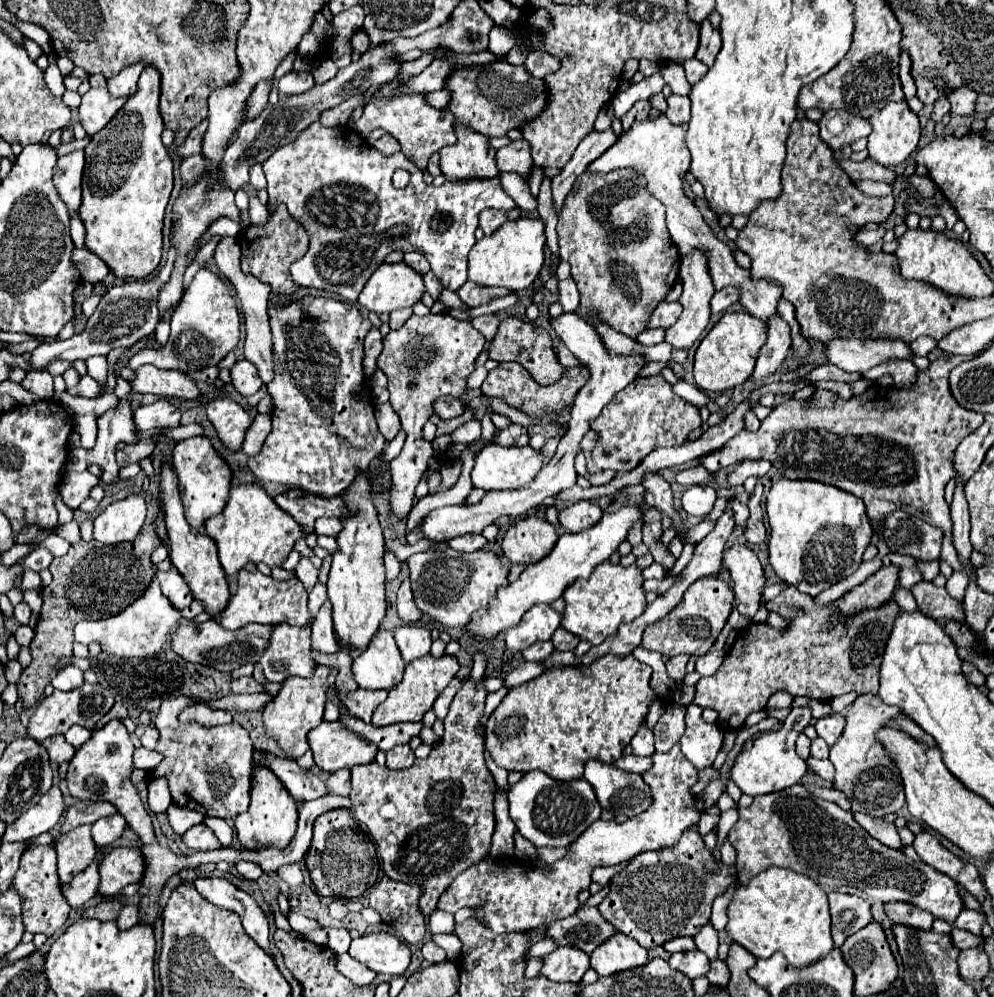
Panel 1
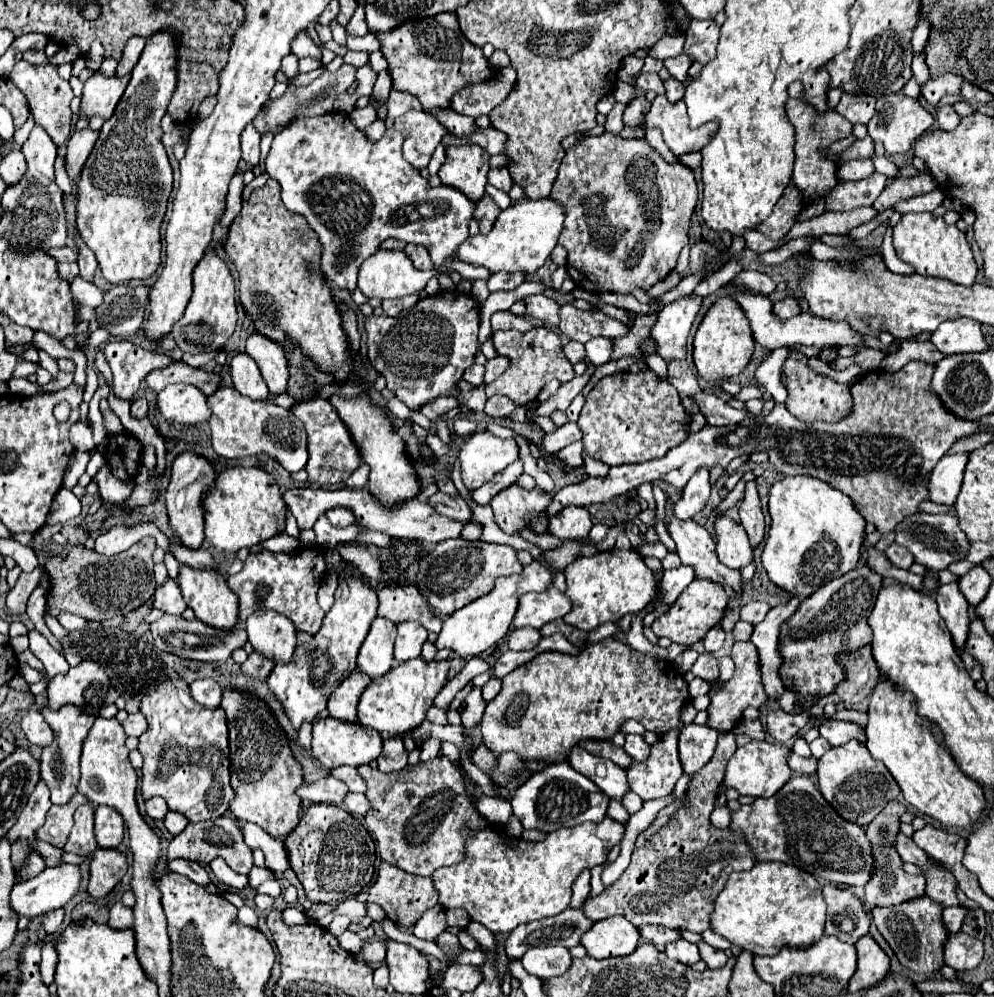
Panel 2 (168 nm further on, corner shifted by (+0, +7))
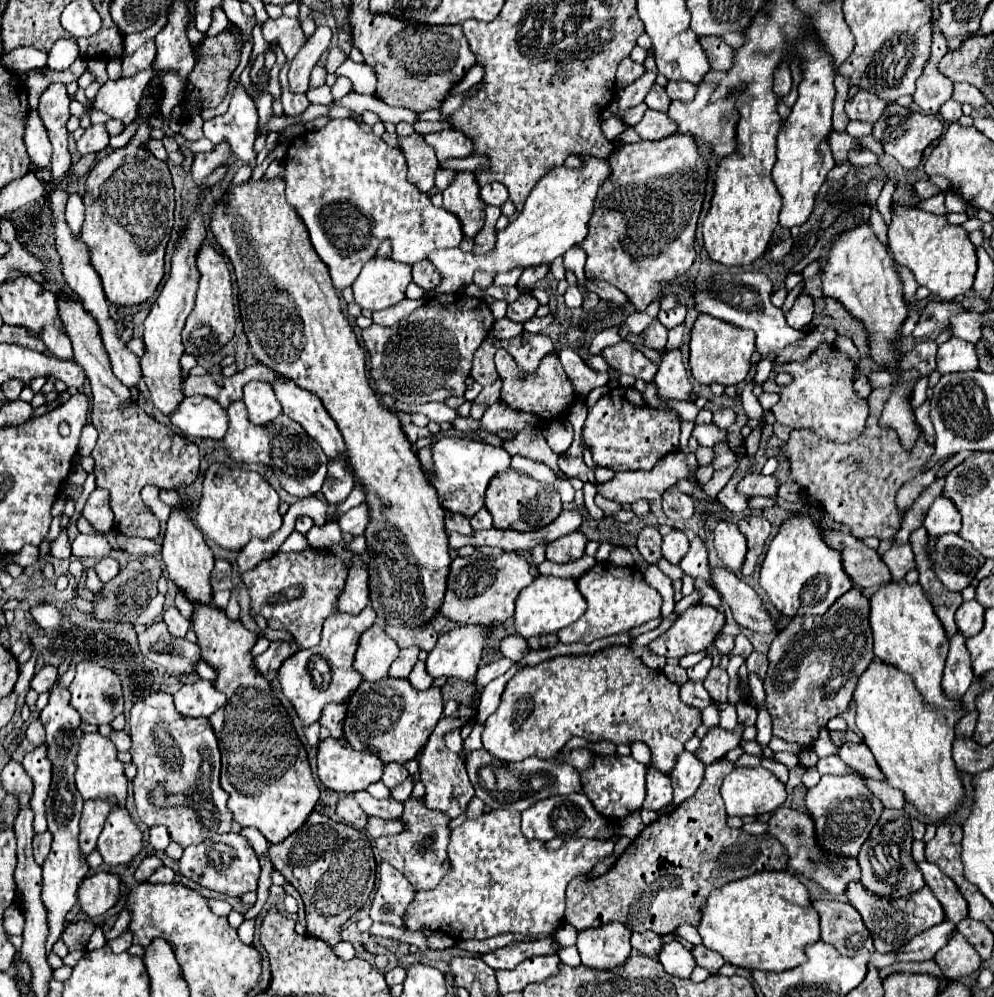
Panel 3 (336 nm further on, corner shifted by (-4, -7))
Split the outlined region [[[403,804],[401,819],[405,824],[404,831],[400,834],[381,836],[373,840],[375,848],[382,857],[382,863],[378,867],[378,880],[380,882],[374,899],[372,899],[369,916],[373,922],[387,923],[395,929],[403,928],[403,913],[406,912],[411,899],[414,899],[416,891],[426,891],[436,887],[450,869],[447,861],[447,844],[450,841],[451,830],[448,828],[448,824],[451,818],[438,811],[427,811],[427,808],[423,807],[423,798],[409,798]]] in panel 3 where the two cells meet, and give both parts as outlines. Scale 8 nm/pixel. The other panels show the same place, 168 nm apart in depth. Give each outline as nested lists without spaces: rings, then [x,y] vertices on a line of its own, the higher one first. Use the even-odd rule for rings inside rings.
[[[409,798],[403,804],[401,819],[405,824],[404,831],[396,835],[381,836],[373,840],[373,844],[378,852],[380,852],[379,855],[382,857],[382,861],[388,862],[388,864],[391,864],[392,867],[400,871],[401,874],[404,874],[404,877],[408,879],[408,882],[410,882],[411,887],[415,888],[415,891],[431,890],[441,882],[442,877],[450,869],[447,861],[447,844],[450,841],[451,830],[448,828],[448,824],[451,818],[438,811],[427,811],[427,808],[423,807],[423,798]]]
[[[382,861],[378,867],[378,890],[376,890],[370,907],[373,922],[382,922],[391,927],[403,928],[403,913],[414,899],[415,888],[408,879],[388,862]]]

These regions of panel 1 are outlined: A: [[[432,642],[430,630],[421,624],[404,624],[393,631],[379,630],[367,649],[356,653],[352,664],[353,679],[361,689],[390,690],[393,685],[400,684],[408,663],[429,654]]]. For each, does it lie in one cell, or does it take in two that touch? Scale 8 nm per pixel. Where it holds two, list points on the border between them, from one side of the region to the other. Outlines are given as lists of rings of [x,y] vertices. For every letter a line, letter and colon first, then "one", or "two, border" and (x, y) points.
A: two, border (393, 631), (393, 638), (397, 649), (401, 658), (407, 663)

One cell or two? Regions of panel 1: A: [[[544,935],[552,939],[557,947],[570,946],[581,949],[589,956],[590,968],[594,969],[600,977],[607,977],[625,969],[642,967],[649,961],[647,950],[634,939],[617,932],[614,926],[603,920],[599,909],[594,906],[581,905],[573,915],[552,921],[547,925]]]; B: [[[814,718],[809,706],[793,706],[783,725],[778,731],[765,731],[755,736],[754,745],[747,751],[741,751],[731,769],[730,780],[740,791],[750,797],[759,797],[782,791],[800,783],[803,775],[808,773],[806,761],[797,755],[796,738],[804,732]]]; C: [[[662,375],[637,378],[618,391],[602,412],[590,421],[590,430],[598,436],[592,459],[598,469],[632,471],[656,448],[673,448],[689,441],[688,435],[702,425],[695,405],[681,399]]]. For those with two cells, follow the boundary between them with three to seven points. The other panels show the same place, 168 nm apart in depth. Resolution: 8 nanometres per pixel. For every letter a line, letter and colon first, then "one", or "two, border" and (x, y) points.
A: two, border (616, 932), (604, 940), (589, 956)
B: one
C: one

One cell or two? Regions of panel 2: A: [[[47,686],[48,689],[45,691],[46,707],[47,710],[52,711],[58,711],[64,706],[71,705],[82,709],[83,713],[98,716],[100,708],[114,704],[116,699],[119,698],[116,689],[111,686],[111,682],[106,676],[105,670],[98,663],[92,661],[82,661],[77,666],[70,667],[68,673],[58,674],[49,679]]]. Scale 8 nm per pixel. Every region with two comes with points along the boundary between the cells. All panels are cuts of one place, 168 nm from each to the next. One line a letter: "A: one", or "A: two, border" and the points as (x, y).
A: one

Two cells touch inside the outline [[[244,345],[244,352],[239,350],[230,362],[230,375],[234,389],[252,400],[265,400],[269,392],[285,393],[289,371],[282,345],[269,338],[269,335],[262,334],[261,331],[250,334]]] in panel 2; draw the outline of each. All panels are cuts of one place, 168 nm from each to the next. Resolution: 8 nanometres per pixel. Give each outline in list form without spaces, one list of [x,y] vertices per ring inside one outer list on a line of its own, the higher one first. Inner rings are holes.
[[[261,331],[250,334],[244,345],[246,354],[256,361],[269,392],[285,393],[289,371],[282,345]]]
[[[246,351],[235,354],[230,362],[230,375],[234,389],[242,396],[252,400],[265,400],[269,389],[266,381],[262,379],[262,373],[251,356]]]

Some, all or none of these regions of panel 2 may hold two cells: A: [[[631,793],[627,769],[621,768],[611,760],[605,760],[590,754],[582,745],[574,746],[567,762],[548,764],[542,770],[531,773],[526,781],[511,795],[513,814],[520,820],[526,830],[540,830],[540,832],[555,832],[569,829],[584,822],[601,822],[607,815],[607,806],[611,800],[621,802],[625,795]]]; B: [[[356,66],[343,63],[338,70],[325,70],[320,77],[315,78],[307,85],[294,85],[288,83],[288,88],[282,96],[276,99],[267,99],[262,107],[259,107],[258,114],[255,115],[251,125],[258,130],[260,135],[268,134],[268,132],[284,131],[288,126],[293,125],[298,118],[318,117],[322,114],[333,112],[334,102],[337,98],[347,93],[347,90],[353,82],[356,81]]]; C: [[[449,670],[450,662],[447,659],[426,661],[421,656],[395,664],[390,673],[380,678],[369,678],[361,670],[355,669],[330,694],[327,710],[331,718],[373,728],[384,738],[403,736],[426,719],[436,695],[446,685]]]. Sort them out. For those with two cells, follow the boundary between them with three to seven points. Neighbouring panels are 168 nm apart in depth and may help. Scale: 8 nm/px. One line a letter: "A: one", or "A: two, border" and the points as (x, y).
A: two, border (566, 762), (588, 777), (611, 799)
B: one
C: two, border (372, 678), (357, 702), (357, 722)

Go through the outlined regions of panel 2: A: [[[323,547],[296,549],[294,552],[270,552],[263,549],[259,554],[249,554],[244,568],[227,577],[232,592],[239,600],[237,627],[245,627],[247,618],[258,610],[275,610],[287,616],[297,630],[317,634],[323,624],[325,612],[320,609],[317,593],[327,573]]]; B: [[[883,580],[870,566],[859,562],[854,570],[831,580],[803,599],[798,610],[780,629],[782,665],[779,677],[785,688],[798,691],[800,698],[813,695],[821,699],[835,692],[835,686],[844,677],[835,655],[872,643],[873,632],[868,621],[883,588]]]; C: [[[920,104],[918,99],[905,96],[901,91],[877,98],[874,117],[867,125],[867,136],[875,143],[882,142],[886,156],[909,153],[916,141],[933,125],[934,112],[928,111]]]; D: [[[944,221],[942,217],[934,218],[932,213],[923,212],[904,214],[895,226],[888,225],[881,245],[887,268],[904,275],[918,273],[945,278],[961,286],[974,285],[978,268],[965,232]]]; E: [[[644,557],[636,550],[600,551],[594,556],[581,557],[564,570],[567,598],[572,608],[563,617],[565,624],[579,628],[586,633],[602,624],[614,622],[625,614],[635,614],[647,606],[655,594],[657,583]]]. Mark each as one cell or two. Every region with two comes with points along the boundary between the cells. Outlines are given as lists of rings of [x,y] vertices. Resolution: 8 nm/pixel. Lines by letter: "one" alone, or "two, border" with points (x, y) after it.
A: one
B: one
C: one
D: two, border (893, 227), (892, 245), (894, 251), (915, 272)
E: one

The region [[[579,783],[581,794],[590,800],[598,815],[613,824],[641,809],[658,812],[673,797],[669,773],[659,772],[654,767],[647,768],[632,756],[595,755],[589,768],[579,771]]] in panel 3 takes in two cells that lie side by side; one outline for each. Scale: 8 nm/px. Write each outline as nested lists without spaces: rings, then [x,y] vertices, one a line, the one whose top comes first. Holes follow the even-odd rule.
[[[595,755],[589,768],[579,771],[580,791],[587,800],[590,800],[598,815],[615,824],[632,812],[643,809],[646,774],[646,765],[636,762],[632,756]]]
[[[654,767],[647,768],[645,787],[645,810],[658,812],[664,805],[668,805],[673,797],[669,773],[659,772]]]

